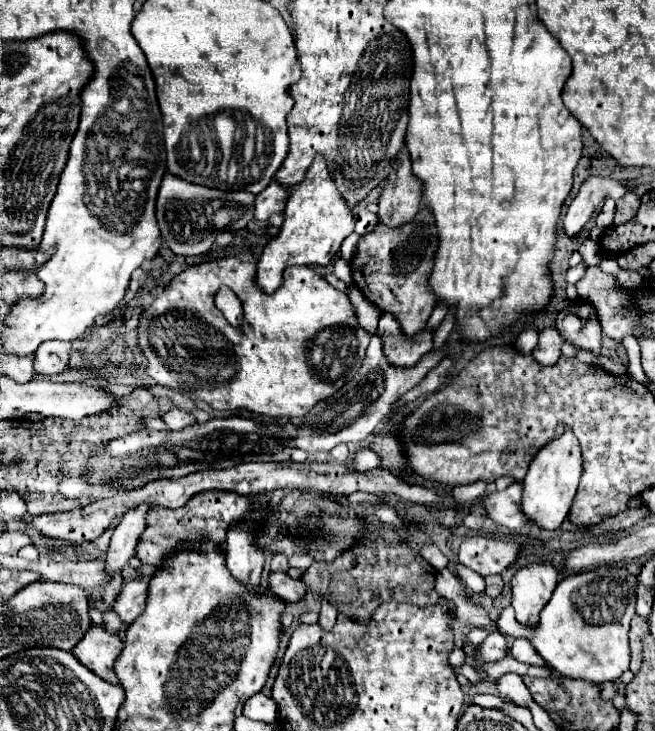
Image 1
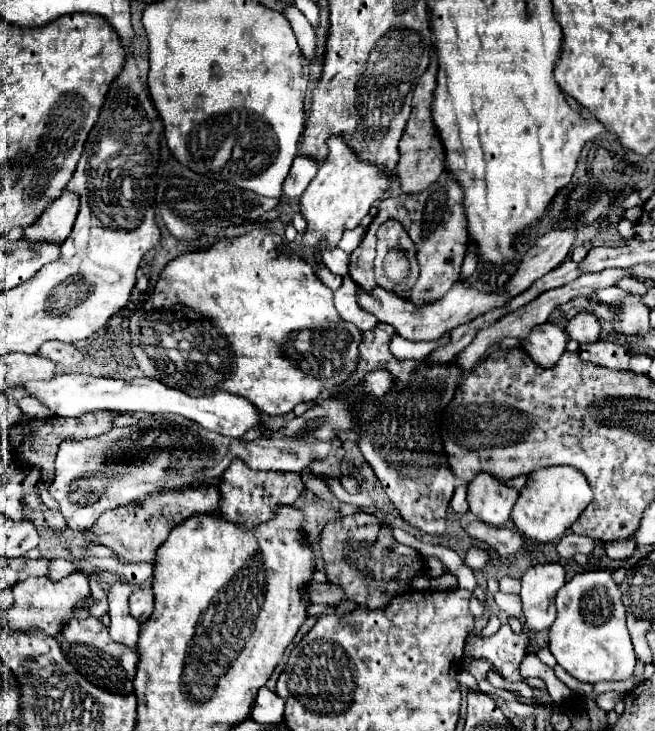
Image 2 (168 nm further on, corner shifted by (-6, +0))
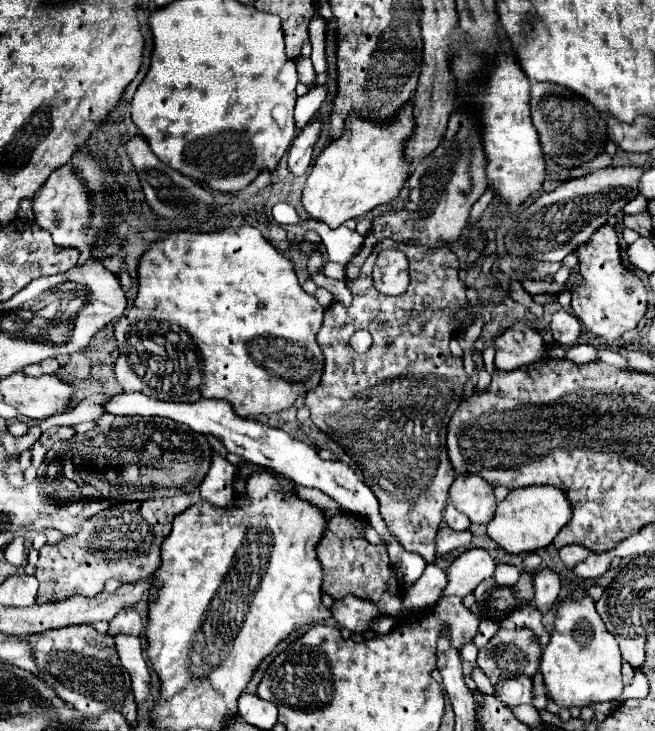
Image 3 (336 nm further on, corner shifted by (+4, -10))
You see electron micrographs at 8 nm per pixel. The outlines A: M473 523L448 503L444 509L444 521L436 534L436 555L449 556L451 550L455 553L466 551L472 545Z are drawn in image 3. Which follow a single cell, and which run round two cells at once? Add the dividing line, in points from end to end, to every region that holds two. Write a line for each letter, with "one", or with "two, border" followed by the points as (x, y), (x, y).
A: two, border (443, 524), (458, 530), (471, 530)

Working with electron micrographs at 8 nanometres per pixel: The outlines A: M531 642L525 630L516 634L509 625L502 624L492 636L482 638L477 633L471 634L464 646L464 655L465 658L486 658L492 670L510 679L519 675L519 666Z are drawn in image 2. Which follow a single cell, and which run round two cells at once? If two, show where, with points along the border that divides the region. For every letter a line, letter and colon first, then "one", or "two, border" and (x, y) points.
A: one

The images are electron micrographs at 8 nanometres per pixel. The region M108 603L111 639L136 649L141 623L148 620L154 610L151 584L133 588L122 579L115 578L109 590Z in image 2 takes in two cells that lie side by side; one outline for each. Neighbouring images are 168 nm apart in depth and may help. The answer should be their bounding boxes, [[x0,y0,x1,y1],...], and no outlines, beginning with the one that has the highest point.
[[108,578,141,649],[129,584,154,623]]

